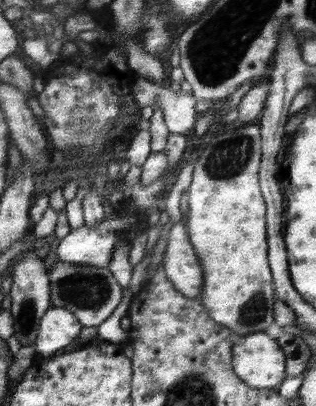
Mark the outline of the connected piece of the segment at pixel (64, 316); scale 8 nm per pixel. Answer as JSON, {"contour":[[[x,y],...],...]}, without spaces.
{"contour":[[[51,306],[41,318],[40,333],[35,344],[37,358],[59,353],[81,331],[81,322],[68,308]]]}

